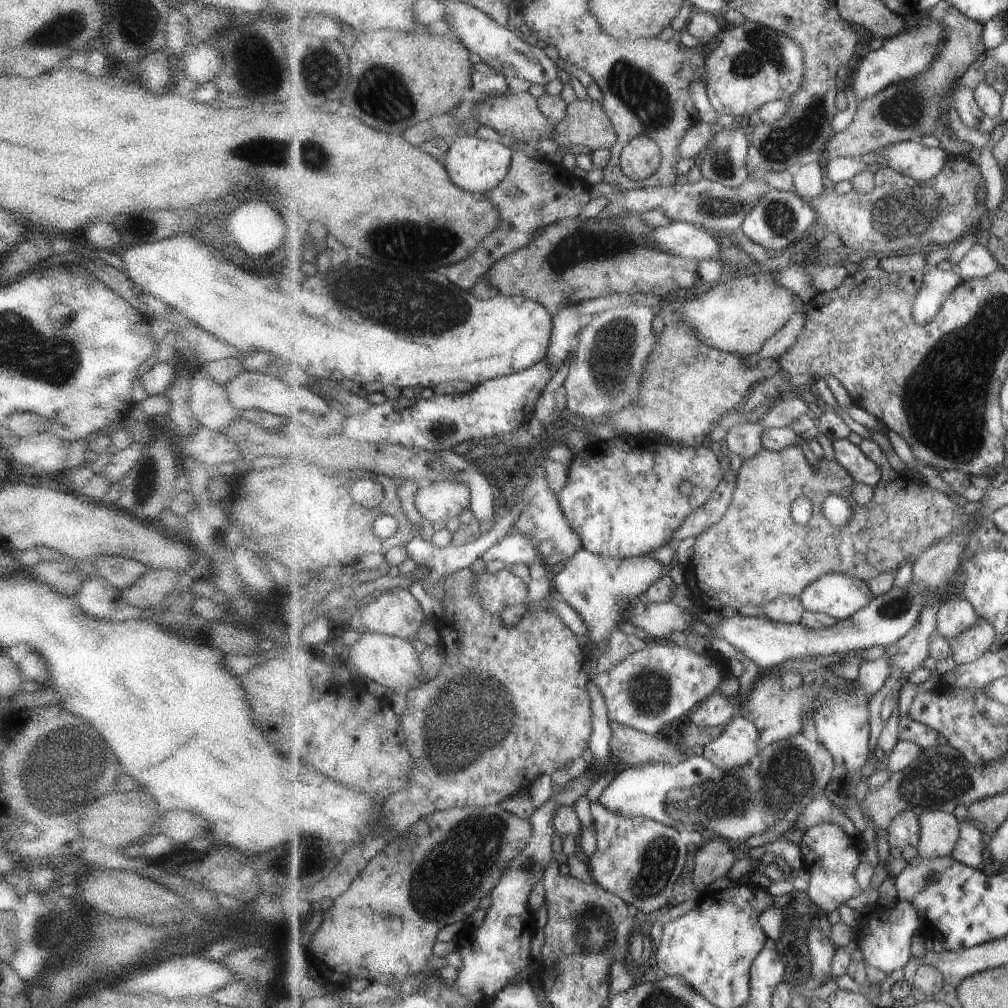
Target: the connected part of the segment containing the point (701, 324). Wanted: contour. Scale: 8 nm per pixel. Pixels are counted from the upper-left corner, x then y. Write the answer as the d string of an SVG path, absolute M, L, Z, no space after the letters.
M761 270L757 274L742 274L741 278L734 280L724 278L717 284L700 290L700 295L697 298L692 298L689 302L683 303L681 306L676 306L681 312L681 318L695 330L699 332L699 338L703 342L709 342L713 348L725 350L725 352L733 352L733 354L741 354L744 358L748 355L753 355L761 350L764 342L769 340L780 328L783 328L793 313L797 312L798 306L794 308L793 297L797 296L793 290L789 290L787 286L781 286L775 280L775 273Z

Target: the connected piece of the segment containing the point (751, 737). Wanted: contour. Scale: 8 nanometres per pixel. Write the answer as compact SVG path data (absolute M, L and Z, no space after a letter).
M738 714L725 725L725 732L704 748L703 755L725 772L743 768L760 754L760 735L751 720Z

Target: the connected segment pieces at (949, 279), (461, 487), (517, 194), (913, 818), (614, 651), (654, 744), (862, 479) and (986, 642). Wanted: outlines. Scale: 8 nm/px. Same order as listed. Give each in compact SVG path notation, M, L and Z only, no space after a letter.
M933 266L927 270L924 274L922 294L913 310L915 320L919 324L931 322L941 311L945 300L961 285L961 282L964 282L964 279L951 269L941 270L941 268Z
M461 482L420 484L413 498L420 515L431 522L458 518L459 514L471 505L471 488Z
M514 150L510 174L496 188L486 193L487 198L499 208L499 220L503 222L499 222L499 228L495 228L489 238L485 238L479 248L475 248L471 260L463 258L463 262L449 266L447 276L451 278L451 282L463 286L463 290L472 292L478 281L497 262L507 254L524 248L539 230L564 219L578 218L583 208L592 202L591 189L592 185L581 173L567 170L554 157L531 158L523 150Z
M903 810L886 829L889 832L889 844L899 849L912 846L917 848L921 839L919 815L913 810Z
M621 630L614 631L606 644L601 658L595 663L594 671L607 672L615 664L619 664L623 658L627 658L634 651L643 649L648 644L648 639L639 640L637 636L625 634Z
M611 722L611 729L613 759L625 768L650 763L679 764L687 758L687 754L679 752L675 744L657 740L656 736L623 726L619 722Z
M841 439L833 442L832 446L834 448L834 458L854 476L855 482L874 489L882 481L879 466L863 453L859 445L855 446L853 442Z
M981 618L977 626L971 626L971 629L950 640L951 657L956 665L973 662L989 651L996 638L997 631L993 624Z

